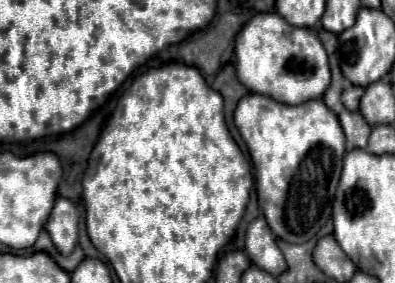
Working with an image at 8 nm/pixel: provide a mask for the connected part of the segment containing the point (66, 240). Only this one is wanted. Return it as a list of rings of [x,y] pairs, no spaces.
[[[58,197],[48,217],[46,231],[60,255],[70,255],[78,241],[78,215],[70,199]]]

